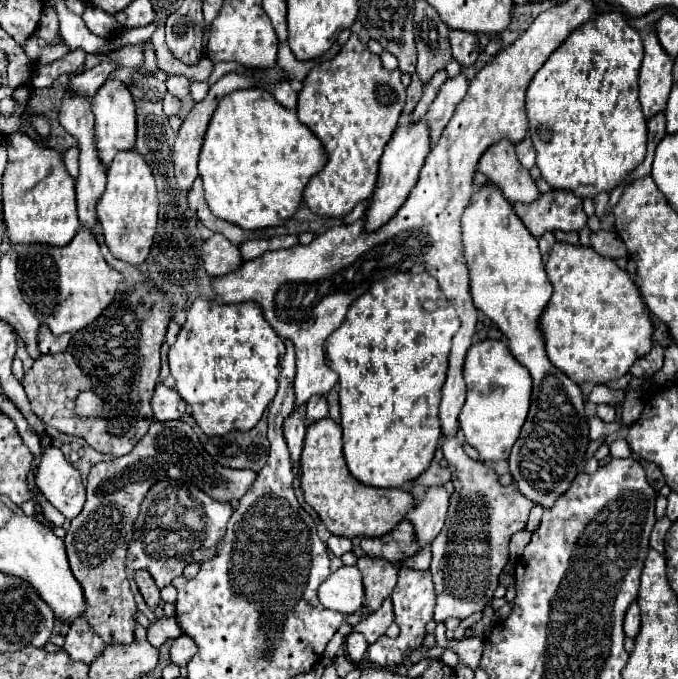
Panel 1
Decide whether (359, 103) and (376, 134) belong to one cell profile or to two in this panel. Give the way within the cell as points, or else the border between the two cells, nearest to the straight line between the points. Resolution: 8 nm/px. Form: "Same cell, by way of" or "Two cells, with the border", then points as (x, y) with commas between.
Same cell, by way of (366, 129)

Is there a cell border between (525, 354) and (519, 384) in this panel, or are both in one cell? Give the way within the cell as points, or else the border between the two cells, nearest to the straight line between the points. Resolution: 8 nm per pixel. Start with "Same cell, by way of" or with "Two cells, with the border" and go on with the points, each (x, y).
Two cells, with the border (504, 339), (508, 343), (514, 358), (528, 369), (533, 382), (528, 418), (526, 418), (526, 422), (522, 426), (520, 437), (514, 444), (506, 463)

